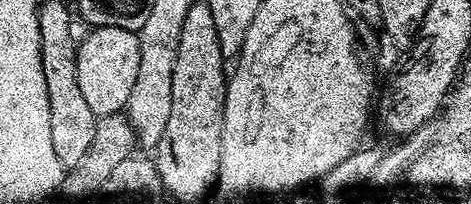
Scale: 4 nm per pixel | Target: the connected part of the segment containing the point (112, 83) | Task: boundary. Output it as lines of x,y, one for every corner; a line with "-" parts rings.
97,26
87,31
89,34
85,36
76,47
76,63
78,64
78,85
82,88
82,96
86,100
86,104
90,104
90,112
94,112
98,116
105,114
119,114
127,107
128,97
130,96
130,88
134,88
134,80
138,76
138,56
140,55
140,36
139,33
130,30
117,30
114,26

